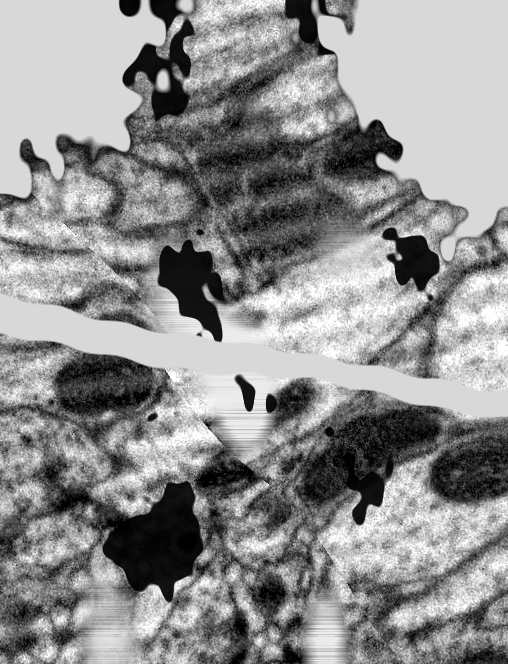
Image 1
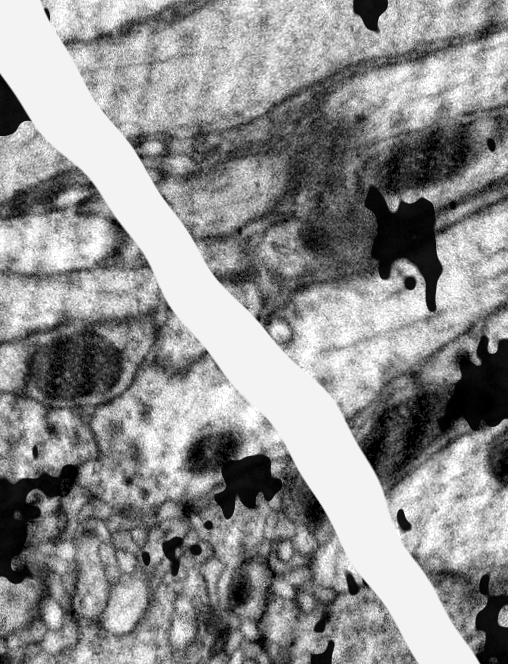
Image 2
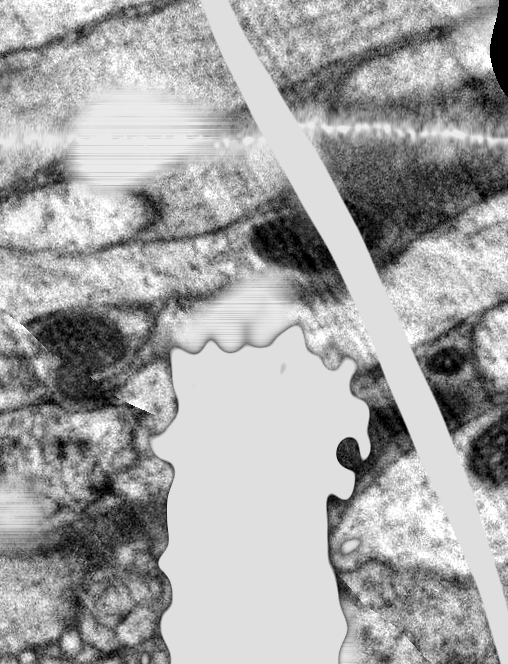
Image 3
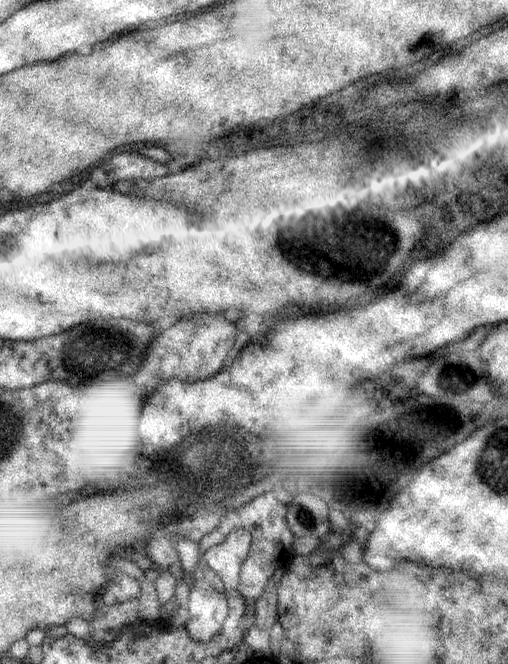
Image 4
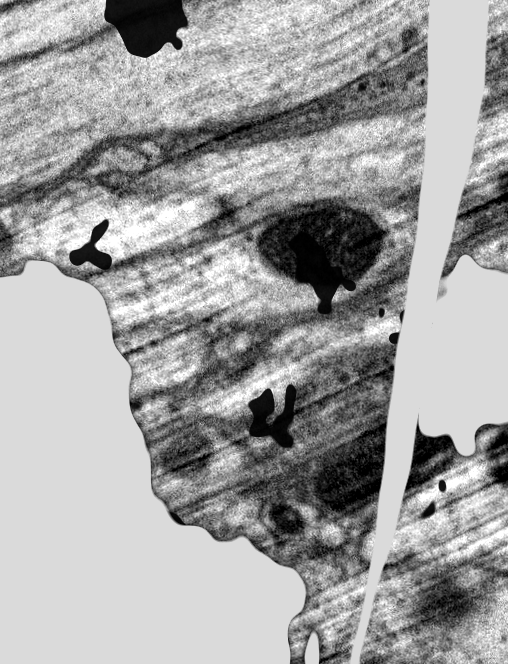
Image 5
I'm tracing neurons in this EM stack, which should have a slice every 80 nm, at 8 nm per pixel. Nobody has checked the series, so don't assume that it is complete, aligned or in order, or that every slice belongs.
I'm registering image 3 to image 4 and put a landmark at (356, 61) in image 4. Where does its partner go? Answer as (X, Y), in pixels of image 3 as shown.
(360, 39)

